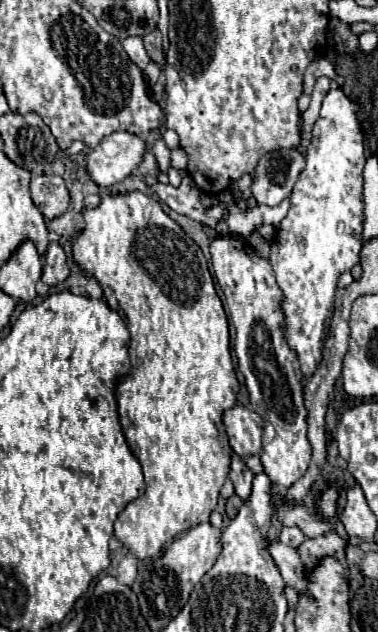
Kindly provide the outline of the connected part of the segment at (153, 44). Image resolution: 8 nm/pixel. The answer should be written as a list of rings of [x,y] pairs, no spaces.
[[[158,28],[144,36],[144,46],[146,46],[146,52],[150,54],[150,60],[162,64],[164,52],[162,52],[162,34],[160,34]]]

